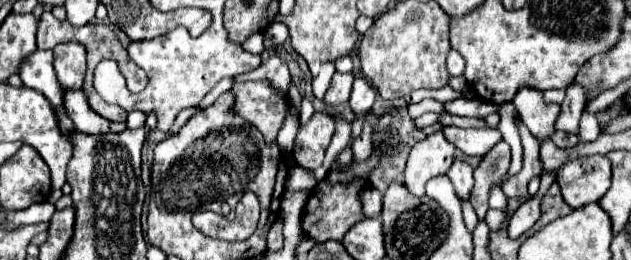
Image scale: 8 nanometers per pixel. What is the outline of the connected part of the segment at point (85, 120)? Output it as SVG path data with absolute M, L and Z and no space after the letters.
M65 90L65 102L67 114L81 134L109 134L127 130L125 122L109 122L99 114L95 114L81 90Z

